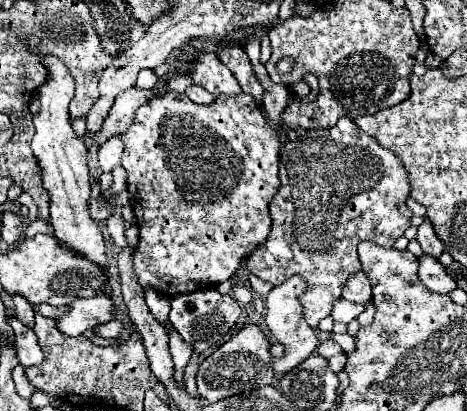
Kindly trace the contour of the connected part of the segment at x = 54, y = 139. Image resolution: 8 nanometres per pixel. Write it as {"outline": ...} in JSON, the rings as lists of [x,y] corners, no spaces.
{"outline":[[[46,57],[44,65],[48,65],[48,83],[40,87],[40,113],[34,115],[36,135],[32,139],[32,153],[36,155],[42,167],[42,181],[50,193],[50,223],[56,231],[56,239],[66,247],[72,247],[76,253],[92,259],[100,267],[108,267],[108,257],[104,249],[104,239],[98,223],[94,223],[88,215],[88,199],[90,199],[90,175],[86,165],[86,145],[70,127],[68,103],[74,95],[74,79],[68,69],[56,57]]]}

